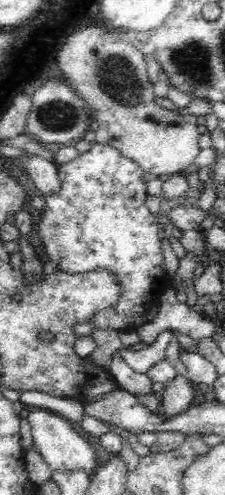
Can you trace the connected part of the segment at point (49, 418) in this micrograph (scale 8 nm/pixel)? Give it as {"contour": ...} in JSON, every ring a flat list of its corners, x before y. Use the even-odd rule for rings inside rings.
{"contour":[[33,409,28,416,28,423,32,428,33,443,39,452,45,457,50,469,53,471,83,471,84,473,93,473,98,468,98,458,96,458,96,450,88,441,80,436,72,423,66,418,58,416,56,413]]}

